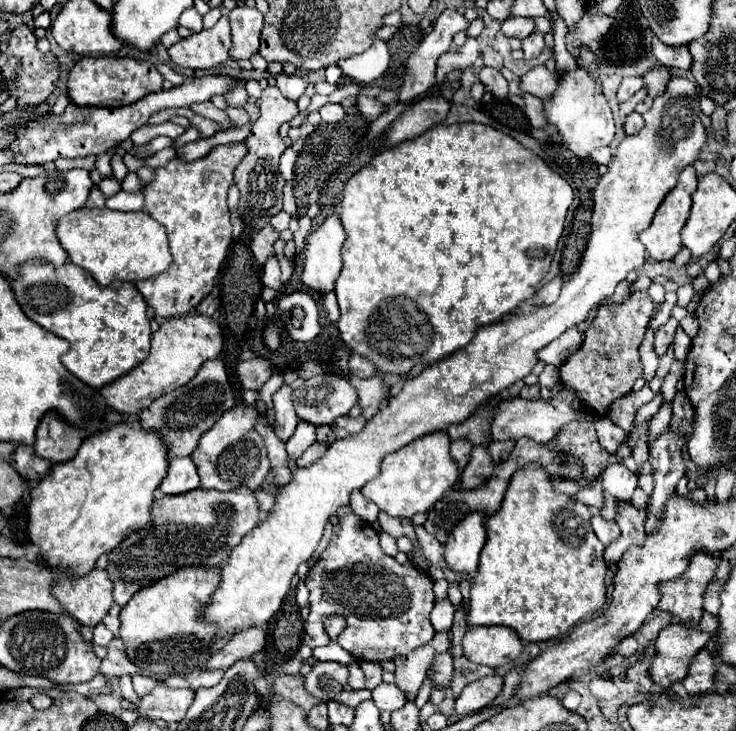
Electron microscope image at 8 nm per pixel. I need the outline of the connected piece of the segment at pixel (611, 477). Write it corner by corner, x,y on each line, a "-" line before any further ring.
608,465
604,475
604,491
620,501
628,501
636,489
636,473
626,465

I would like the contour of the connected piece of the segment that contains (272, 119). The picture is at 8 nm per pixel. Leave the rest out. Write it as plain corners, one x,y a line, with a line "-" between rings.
266,87
262,91
262,97
260,97
260,117
252,125
252,131
250,131
250,135
244,141
246,147
248,147
248,155
240,161
240,165
234,171
234,179
236,179
236,185
240,189
238,211
240,211
242,223
250,231
254,227
262,227
262,225
270,223
270,217
282,211
282,187
284,187
284,179
280,177
278,161
280,161
280,155
286,149
286,143
280,139
278,127
282,123
294,119
296,115
298,115
296,101
286,99
278,91
278,87

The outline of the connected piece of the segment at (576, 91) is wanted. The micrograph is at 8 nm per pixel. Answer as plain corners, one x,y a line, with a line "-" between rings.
576,69
570,73
564,73
560,77
560,85
552,97
552,101
544,103
544,113
550,123
558,127
562,133
564,145
580,159
588,157
592,151
600,147
608,147
614,137
614,119
610,113
610,107
602,95
602,91
592,83
586,71

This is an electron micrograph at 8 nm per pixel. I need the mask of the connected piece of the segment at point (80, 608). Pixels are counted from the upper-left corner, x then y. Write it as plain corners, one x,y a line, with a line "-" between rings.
92,569
86,575
64,575
62,579
56,581
56,587
52,589
52,595
62,603
62,607
68,611
68,615
76,617
80,625
94,627
102,621
102,617
108,613
110,605
114,603
112,599
112,581
108,579
106,569

